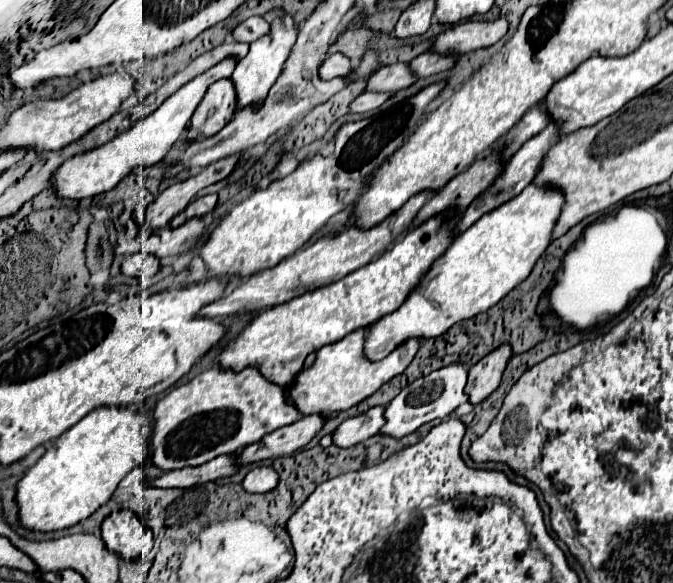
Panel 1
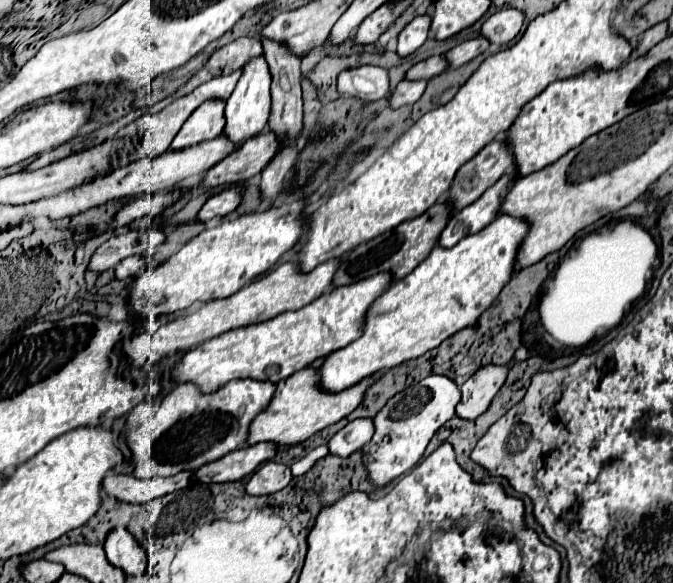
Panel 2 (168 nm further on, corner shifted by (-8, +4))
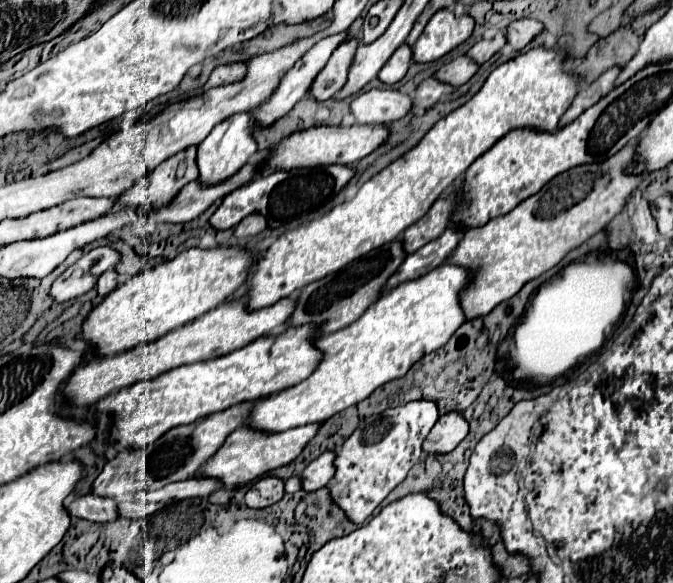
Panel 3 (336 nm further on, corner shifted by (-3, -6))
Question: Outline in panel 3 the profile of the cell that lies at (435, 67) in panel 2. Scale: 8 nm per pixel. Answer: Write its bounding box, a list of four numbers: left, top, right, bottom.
[435,56,479,86]

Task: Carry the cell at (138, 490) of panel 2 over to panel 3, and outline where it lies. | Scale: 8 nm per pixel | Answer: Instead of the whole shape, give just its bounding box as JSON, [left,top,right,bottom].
[65,494,119,523]

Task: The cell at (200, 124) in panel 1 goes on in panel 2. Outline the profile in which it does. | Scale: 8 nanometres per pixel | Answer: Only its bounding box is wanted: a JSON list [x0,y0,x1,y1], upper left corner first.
[170,98,226,150]

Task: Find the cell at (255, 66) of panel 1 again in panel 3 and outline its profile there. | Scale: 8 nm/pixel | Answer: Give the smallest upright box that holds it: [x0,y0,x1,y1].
[197,112,257,186]

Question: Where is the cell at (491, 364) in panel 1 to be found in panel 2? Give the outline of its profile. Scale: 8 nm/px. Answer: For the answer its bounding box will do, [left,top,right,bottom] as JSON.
[456,364,508,420]

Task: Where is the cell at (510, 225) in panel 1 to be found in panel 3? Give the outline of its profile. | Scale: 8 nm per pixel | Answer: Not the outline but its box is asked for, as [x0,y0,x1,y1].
[243,264,469,434]

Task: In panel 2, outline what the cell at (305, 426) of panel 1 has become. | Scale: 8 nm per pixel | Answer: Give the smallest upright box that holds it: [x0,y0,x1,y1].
[194,442,278,482]

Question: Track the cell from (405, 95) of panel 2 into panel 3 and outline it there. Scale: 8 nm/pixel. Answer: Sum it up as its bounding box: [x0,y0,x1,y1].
[415,78,457,110]

